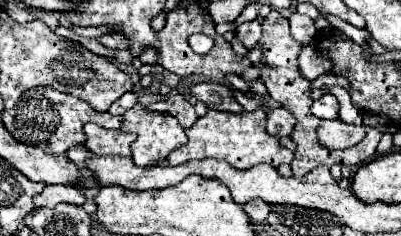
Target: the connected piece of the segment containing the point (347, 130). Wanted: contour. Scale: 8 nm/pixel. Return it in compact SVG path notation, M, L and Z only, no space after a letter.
M337 119L337 121L321 121L317 127L317 137L319 143L327 149L347 149L359 143L365 137L365 131L361 125Z

